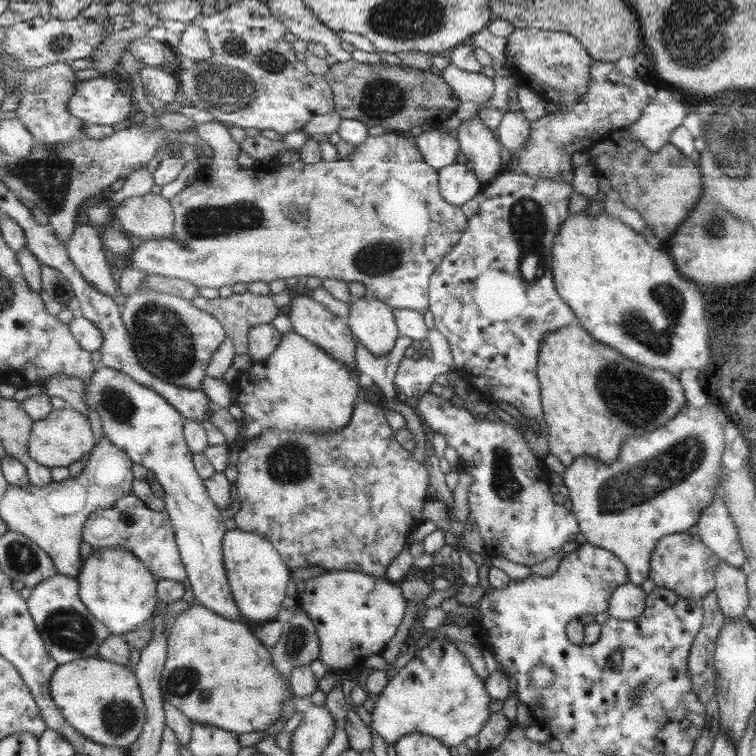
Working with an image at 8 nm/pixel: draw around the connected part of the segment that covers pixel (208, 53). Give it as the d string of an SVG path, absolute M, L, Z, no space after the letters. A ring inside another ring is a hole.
M189 24L182 32L182 37L173 51L173 55L187 57L191 61L211 60L213 52L211 50L207 31L198 25Z

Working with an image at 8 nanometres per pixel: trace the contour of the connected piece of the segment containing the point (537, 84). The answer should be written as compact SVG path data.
M516 28L508 38L507 69L517 82L558 106L576 105L587 94L589 56L583 43L568 32L555 29Z

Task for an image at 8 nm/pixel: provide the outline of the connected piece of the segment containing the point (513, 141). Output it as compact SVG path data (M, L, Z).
M507 111L503 114L500 127L495 131L502 146L517 158L529 140L532 121L521 111Z

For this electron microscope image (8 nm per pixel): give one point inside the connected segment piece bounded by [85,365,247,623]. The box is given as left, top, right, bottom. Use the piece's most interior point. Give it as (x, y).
(140, 421)

